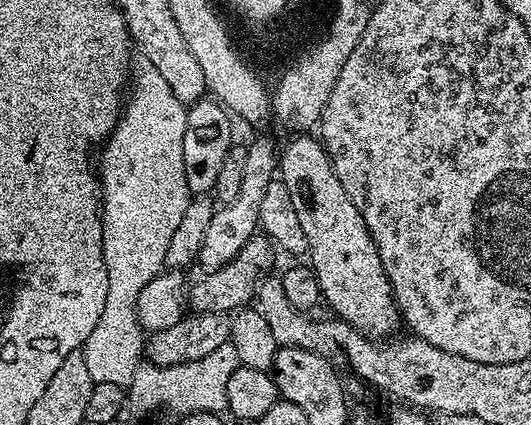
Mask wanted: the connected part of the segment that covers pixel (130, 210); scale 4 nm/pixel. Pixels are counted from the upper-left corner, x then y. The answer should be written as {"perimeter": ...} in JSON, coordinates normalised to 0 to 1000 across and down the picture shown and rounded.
{"perimeter":[[[273,148],[245,179],[245,214],[237,226],[226,280],[203,327],[185,358],[185,440],[188,447],[188,532],[192,546],[192,598],[200,616],[200,715],[185,739],[185,762],[169,776],[154,821],[158,859],[175,904],[209,899],[239,915],[256,868],[267,854],[273,784],[256,746],[256,704],[267,673],[299,649],[313,602],[311,574],[320,569],[328,539],[343,522],[358,454],[350,438],[350,409],[343,400],[343,315],[350,315],[350,247],[313,202],[313,184]]]}

